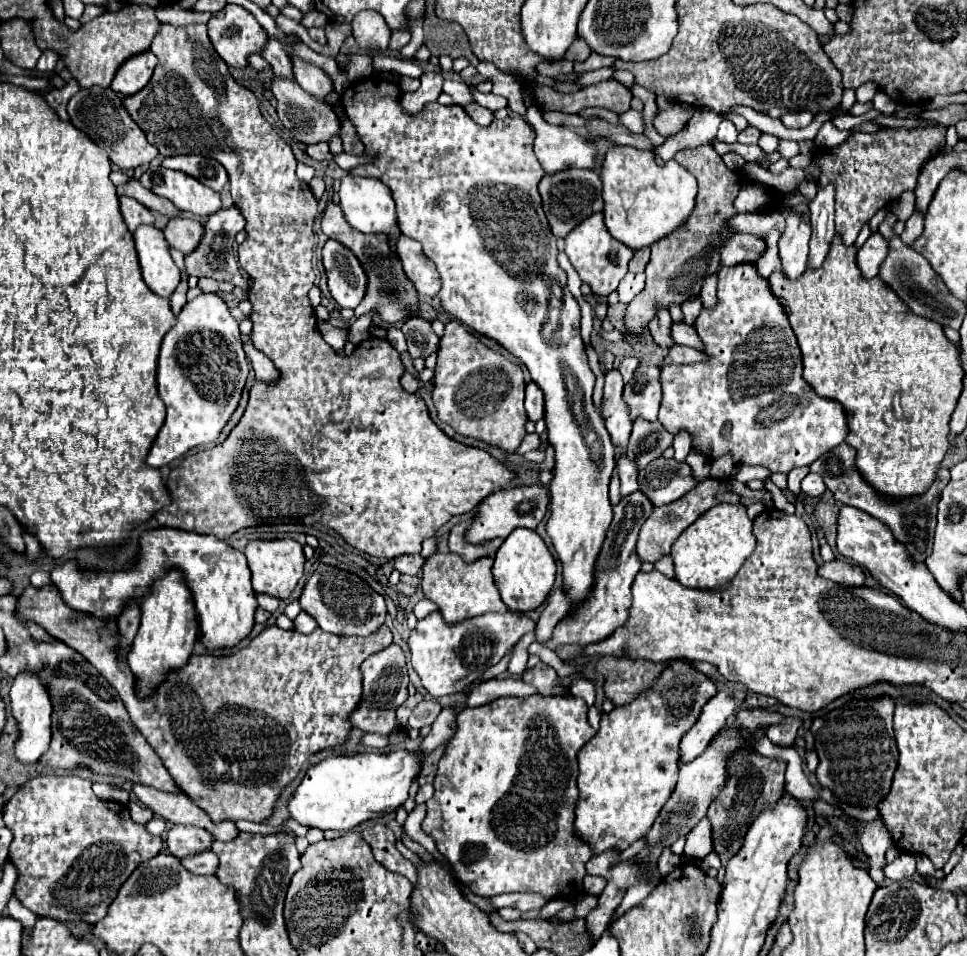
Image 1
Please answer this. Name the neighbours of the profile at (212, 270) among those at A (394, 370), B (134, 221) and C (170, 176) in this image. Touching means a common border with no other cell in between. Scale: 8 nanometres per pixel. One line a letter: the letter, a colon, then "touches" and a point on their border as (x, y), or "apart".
A: touches (242, 214)
B: apart
C: touches (213, 213)

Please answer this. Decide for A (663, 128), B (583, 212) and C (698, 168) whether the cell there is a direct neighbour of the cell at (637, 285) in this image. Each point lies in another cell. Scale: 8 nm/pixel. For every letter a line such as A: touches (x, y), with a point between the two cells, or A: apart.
A: apart
B: apart
C: touches (641, 290)

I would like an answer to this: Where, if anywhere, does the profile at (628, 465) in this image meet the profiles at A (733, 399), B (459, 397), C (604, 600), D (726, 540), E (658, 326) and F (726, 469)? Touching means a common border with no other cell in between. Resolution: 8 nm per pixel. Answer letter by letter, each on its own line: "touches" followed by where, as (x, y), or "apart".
A: apart
B: apart
C: touches (631, 492)
D: apart
E: apart
F: apart

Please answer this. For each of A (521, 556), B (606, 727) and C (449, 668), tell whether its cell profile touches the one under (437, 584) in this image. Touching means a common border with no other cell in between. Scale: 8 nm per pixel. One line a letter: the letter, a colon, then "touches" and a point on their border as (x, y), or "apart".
A: touches (496, 587)
B: apart
C: touches (468, 619)

